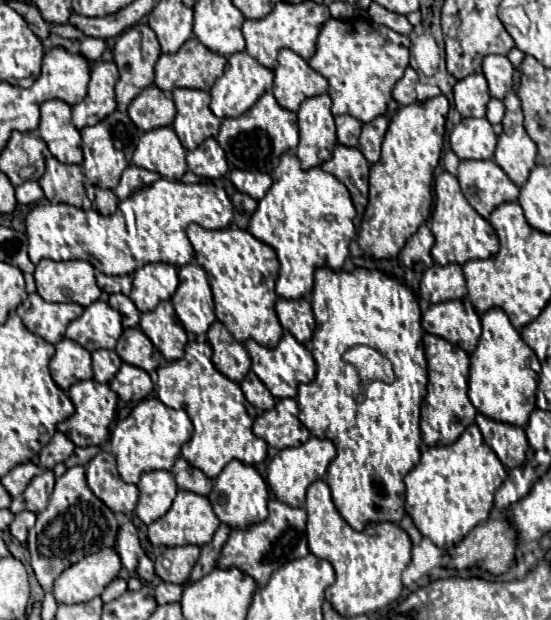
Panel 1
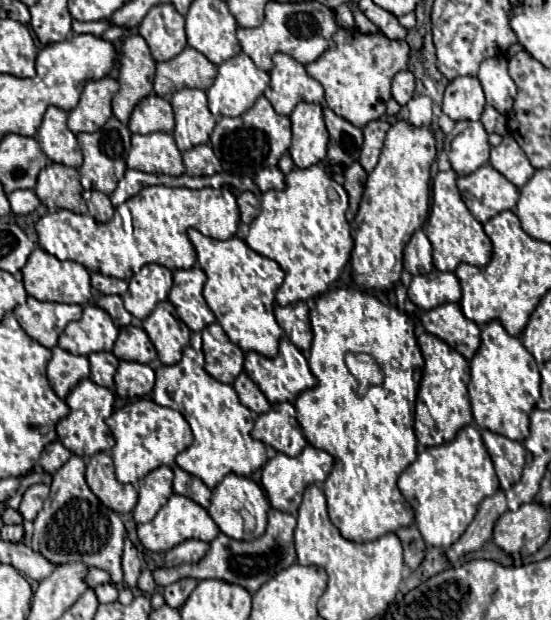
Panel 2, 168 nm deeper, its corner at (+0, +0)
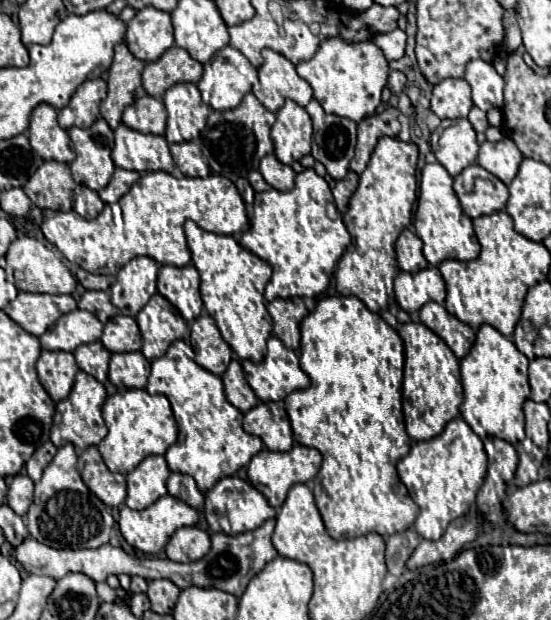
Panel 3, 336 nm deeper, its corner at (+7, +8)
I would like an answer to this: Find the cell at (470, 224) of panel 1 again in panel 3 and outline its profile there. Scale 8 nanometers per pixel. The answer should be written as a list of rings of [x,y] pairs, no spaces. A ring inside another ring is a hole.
[[[439,162],[427,164],[421,172],[415,216],[417,218],[413,220],[413,228],[415,234],[423,240],[423,254],[431,266],[439,266],[443,260],[475,260],[479,256],[481,246],[473,232],[473,222],[461,210],[461,204],[453,190],[453,178]]]

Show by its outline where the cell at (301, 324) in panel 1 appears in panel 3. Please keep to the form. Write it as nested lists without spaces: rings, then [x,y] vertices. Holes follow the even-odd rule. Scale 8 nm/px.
[[[275,298],[267,304],[267,310],[273,318],[273,332],[281,342],[299,352],[299,324],[307,314],[305,302],[301,298]]]

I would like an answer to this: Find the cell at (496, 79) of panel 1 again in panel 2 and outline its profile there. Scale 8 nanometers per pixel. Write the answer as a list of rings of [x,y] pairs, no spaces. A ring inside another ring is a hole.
[[[504,56],[488,58],[480,64],[478,80],[484,88],[486,104],[496,108],[500,114],[508,114],[516,96],[516,86],[508,74],[508,62]]]

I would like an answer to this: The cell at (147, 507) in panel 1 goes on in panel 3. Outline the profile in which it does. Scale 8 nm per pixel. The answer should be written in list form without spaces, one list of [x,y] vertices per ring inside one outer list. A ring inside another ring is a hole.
[[[147,456],[133,472],[126,475],[125,505],[133,510],[145,510],[155,500],[165,496],[165,482],[169,472],[171,470],[165,462],[165,456]]]

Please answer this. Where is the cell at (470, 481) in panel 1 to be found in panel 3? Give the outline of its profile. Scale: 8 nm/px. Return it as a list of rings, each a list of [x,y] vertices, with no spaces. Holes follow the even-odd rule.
[[[455,418],[447,424],[443,434],[425,442],[415,442],[411,452],[397,462],[397,474],[419,506],[413,524],[417,534],[427,540],[437,540],[445,534],[453,518],[459,518],[475,504],[475,496],[487,474],[487,454],[471,426],[463,418]]]

